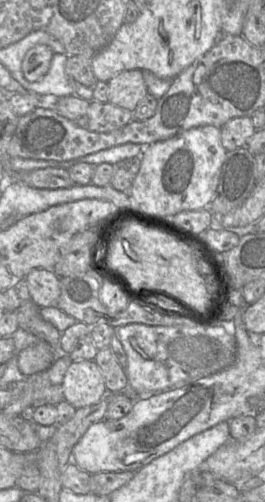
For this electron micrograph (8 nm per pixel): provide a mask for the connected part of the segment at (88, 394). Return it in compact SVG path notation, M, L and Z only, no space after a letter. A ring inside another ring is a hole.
M94 360L73 361L61 389L64 401L76 409L95 405L107 394L104 377Z

